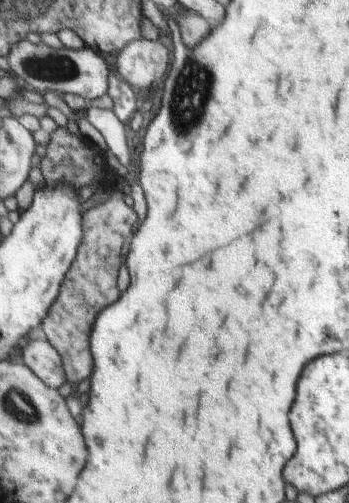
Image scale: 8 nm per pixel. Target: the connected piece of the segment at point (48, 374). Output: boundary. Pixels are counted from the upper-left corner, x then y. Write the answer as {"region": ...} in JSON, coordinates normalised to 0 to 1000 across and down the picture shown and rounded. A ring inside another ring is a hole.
{"region":[[[103,672],[69,682],[54,718],[155,773],[172,771],[192,755],[172,708],[132,676]]]}

